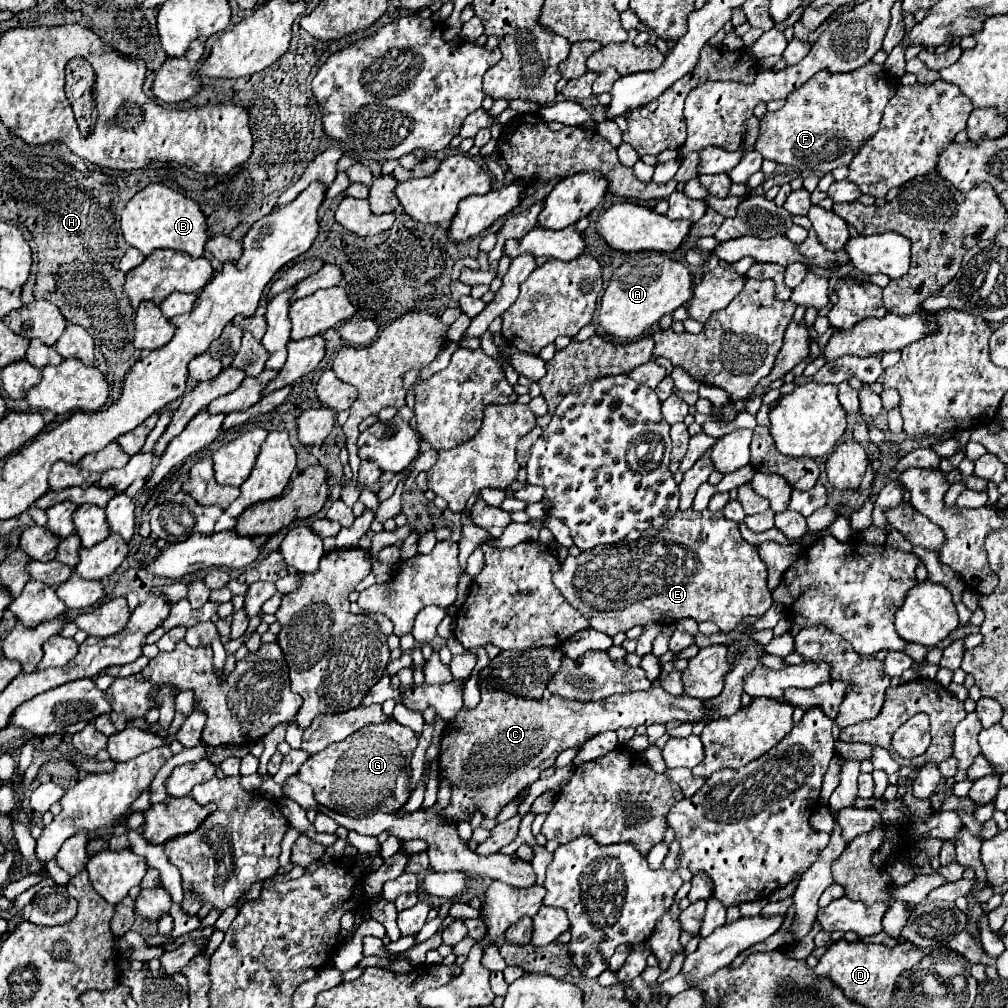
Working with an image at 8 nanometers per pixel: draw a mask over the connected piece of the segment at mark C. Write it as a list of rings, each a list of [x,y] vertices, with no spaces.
[[[653,684],[645,692],[629,692],[629,694],[613,694],[609,698],[597,700],[597,702],[571,702],[561,696],[551,696],[549,702],[543,700],[527,700],[519,698],[501,690],[495,692],[481,692],[481,702],[473,710],[461,710],[455,720],[451,720],[445,726],[445,736],[441,742],[441,754],[439,754],[439,780],[449,780],[453,784],[453,796],[451,804],[443,810],[443,816],[461,822],[465,816],[471,816],[475,808],[483,812],[487,818],[495,818],[499,810],[509,804],[525,786],[531,786],[539,774],[545,768],[551,768],[559,752],[567,748],[583,746],[589,738],[593,738],[599,732],[605,730],[617,730],[617,728],[635,728],[639,724],[667,724],[669,720],[679,722],[697,722],[697,720],[711,720],[711,710],[707,708],[707,702],[695,700],[687,694],[671,696],[669,692],[663,692],[661,686]]]

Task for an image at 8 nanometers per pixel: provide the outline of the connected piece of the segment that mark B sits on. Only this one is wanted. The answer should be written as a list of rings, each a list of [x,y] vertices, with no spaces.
[[[149,184],[127,202],[121,214],[121,232],[125,242],[137,248],[143,256],[149,256],[157,248],[173,248],[199,258],[203,256],[205,242],[209,238],[205,216],[201,214],[199,206],[165,184]]]

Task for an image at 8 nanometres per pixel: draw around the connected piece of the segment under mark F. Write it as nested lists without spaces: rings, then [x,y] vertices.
[[[867,62],[863,68],[845,74],[817,72],[811,80],[807,80],[807,84],[803,84],[801,88],[791,92],[791,96],[787,96],[787,102],[781,110],[765,112],[761,120],[761,134],[755,142],[755,150],[767,160],[799,168],[801,172],[827,174],[839,166],[847,166],[855,156],[859,144],[879,130],[885,104],[893,94],[895,86],[889,86],[883,66],[875,62]]]

